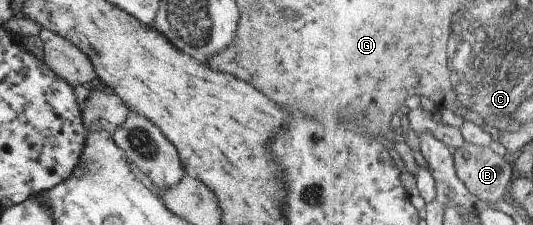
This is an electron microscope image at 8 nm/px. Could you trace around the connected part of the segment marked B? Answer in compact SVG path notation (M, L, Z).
M465 143L452 155L456 175L466 184L470 195L482 202L493 204L502 201L517 176L512 165L489 146Z

